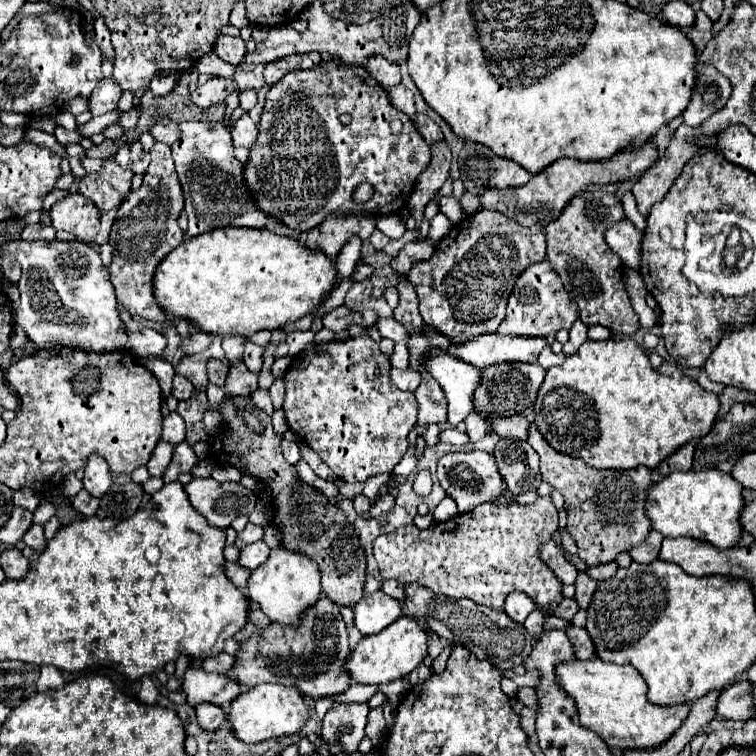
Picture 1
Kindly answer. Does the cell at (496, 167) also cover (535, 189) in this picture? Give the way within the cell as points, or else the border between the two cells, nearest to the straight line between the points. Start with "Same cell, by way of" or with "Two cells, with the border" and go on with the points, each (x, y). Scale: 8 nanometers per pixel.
Two cells, with the border (479, 196), (483, 195), (483, 193), (485, 193), (487, 189), (506, 189), (526, 185), (533, 175)

